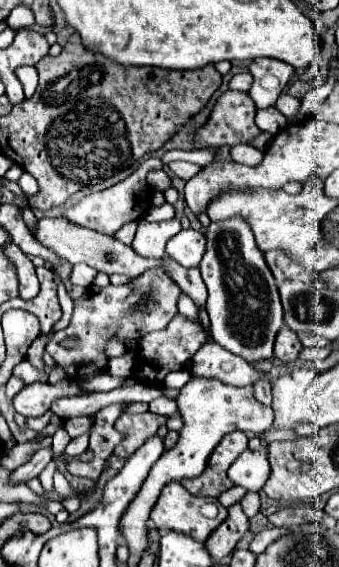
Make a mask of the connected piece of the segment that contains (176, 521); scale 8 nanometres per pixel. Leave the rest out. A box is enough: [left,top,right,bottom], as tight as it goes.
[151,483,227,543]

